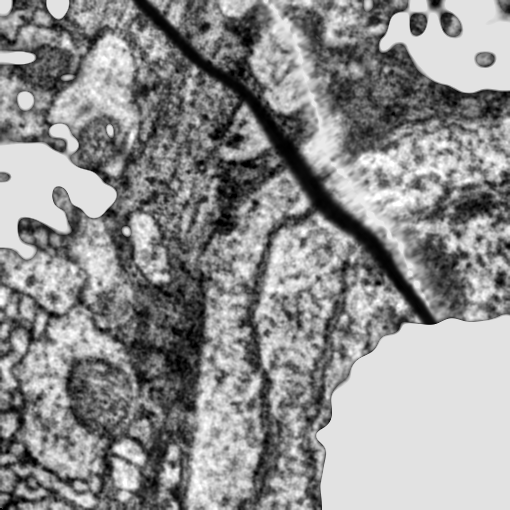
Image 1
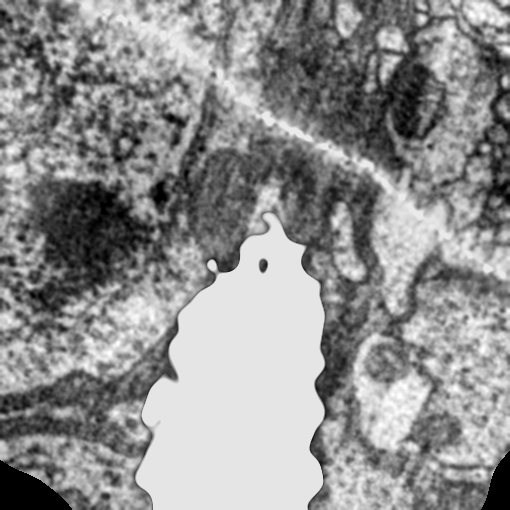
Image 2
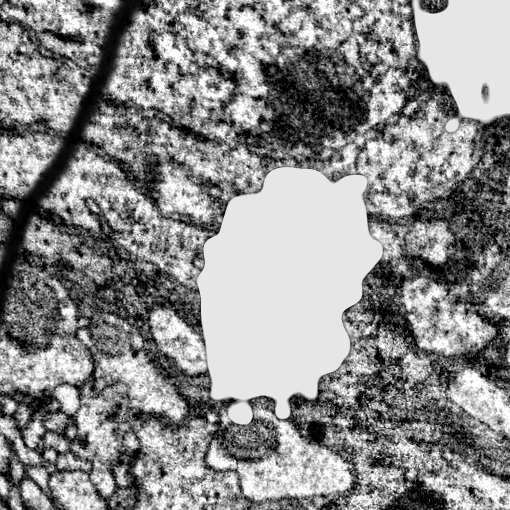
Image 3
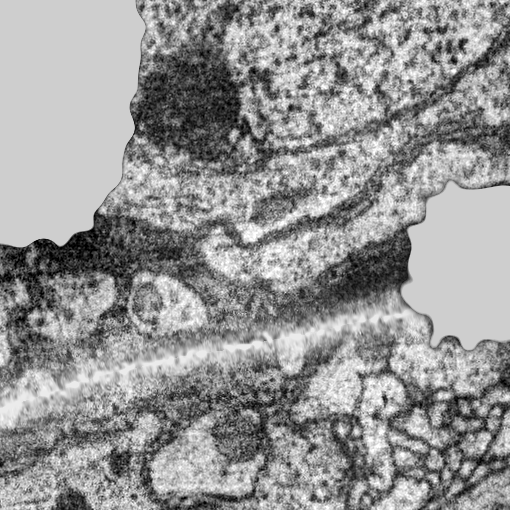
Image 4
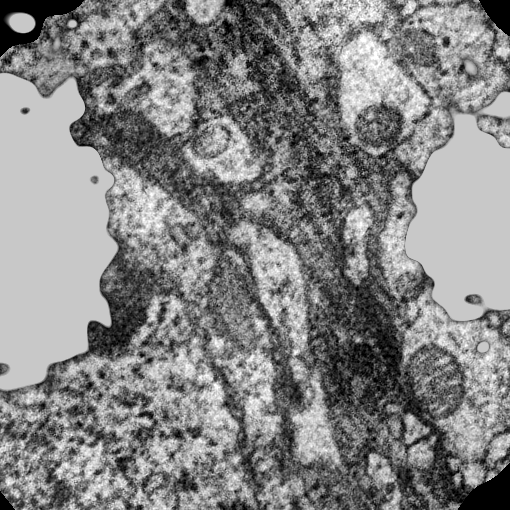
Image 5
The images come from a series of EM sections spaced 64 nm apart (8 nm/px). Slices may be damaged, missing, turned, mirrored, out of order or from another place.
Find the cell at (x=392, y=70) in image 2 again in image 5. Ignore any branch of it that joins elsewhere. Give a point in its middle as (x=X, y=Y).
(x=415, y=427)

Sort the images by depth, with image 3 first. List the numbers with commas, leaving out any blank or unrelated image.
3, 1, 4, 5, 2

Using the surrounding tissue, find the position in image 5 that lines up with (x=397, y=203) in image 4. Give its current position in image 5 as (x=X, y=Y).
(x=308, y=391)

